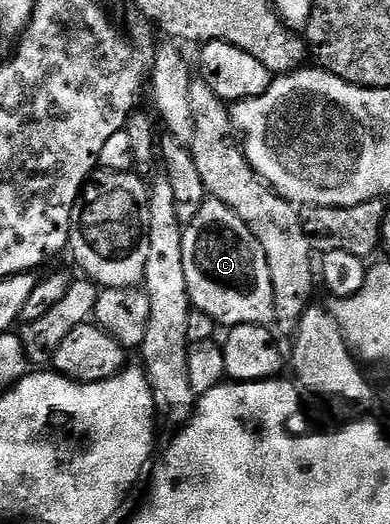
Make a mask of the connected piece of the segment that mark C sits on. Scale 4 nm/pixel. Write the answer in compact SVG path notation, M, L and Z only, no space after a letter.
M214 199L204 201L193 223L184 228L181 255L185 259L185 283L189 287L192 306L205 311L205 315L209 315L216 326L251 324L267 327L274 322L273 279L269 279L265 251L261 251L261 243L257 243L253 231L249 231L249 227L237 219L235 212L225 202Z

